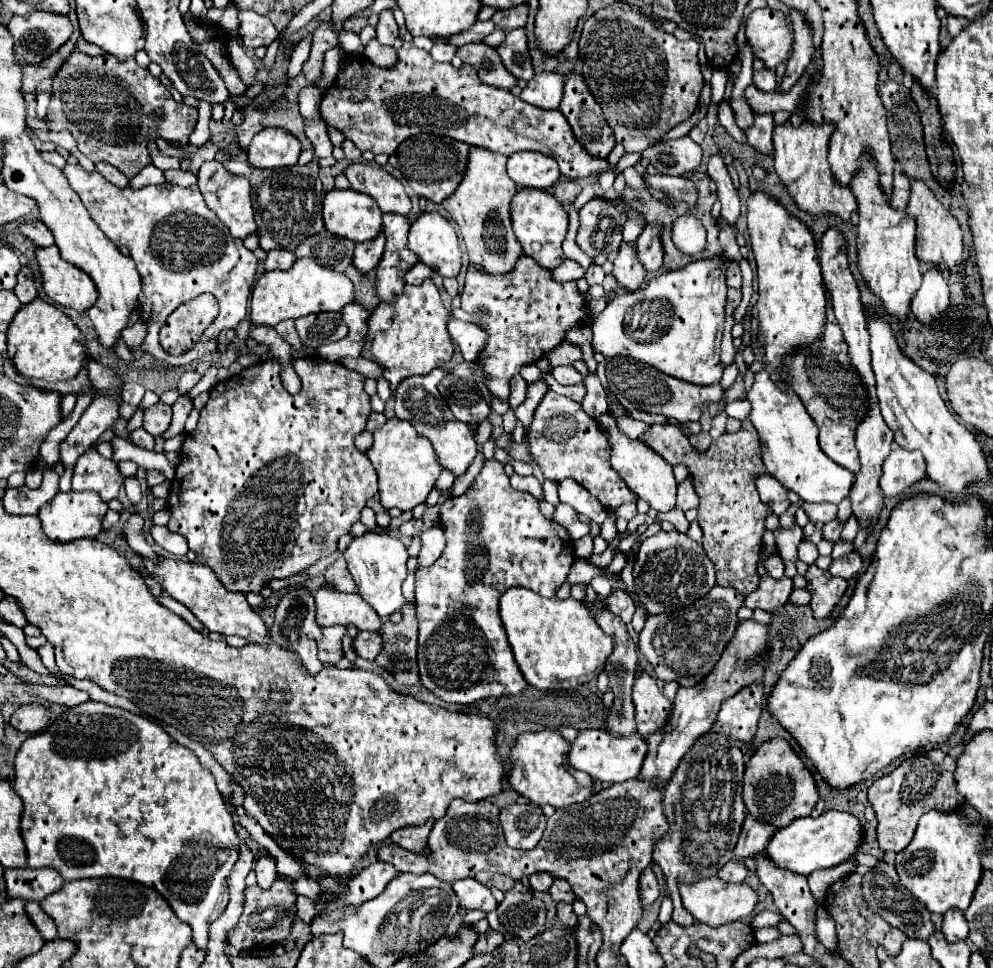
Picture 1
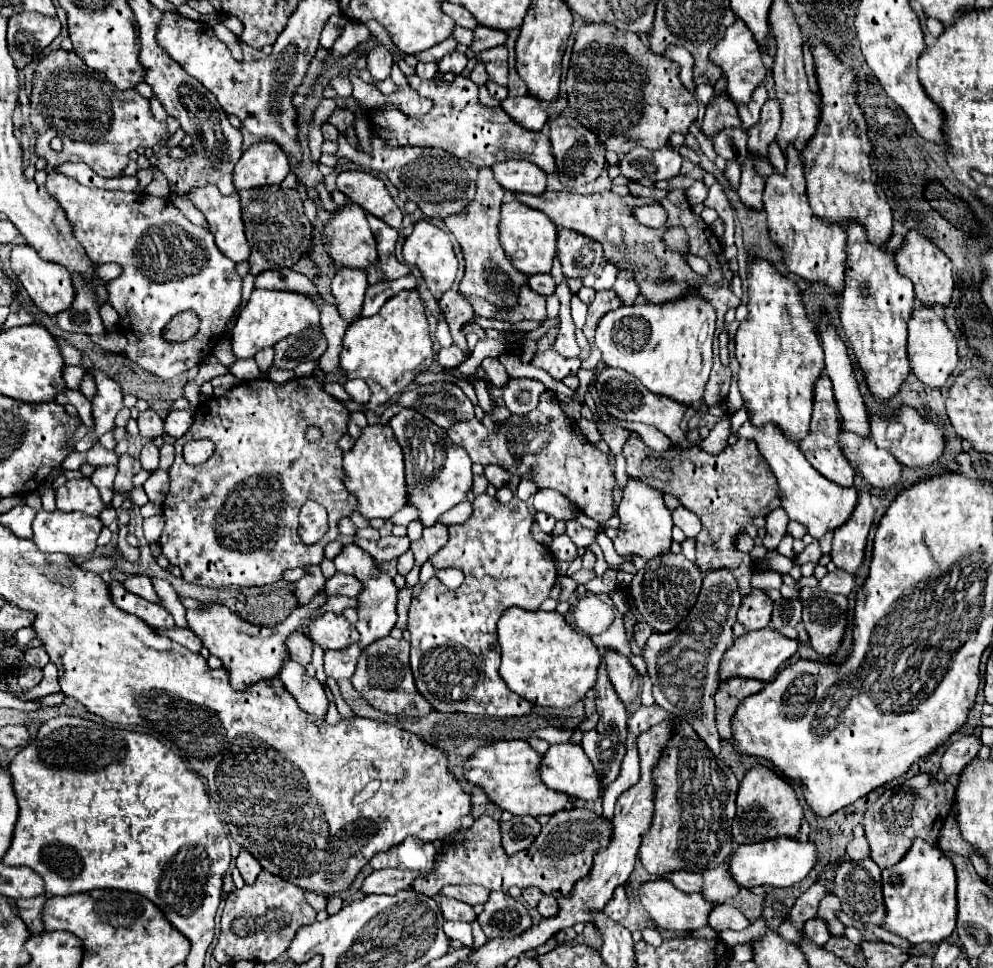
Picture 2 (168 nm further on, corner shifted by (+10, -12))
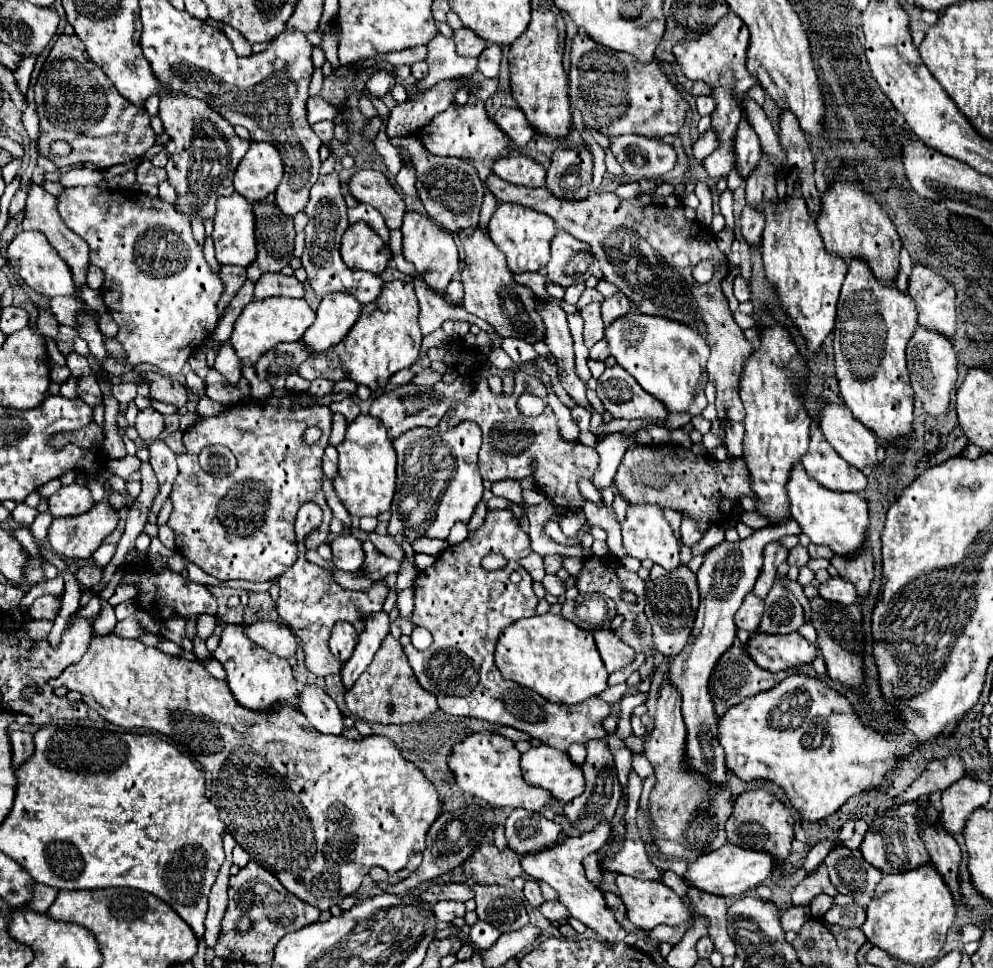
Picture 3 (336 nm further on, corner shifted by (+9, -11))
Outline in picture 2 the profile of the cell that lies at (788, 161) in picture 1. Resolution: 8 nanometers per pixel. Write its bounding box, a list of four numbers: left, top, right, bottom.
[764,148,846,296]

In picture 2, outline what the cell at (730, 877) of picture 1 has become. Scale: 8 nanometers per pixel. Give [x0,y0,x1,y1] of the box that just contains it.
[664,870,702,892]

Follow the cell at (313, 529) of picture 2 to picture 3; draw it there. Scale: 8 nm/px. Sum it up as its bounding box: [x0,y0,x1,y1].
[277,503,389,677]

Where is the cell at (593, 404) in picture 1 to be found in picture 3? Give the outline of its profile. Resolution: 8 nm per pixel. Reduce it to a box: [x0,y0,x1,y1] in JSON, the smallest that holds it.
[571,407,591,431]

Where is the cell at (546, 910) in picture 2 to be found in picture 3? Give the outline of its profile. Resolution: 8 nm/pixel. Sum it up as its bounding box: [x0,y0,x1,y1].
[539,901,567,921]

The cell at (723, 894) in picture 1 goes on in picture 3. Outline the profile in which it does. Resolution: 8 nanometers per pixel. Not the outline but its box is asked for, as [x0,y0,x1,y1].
[617,875,691,931]

